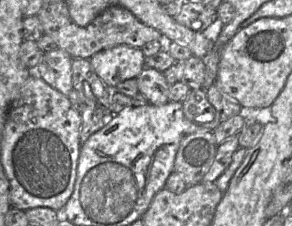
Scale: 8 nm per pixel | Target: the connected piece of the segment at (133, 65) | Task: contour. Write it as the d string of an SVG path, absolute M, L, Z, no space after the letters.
M118 45L94 54L89 62L95 73L111 89L125 80L137 78L145 68L145 56L138 47Z

